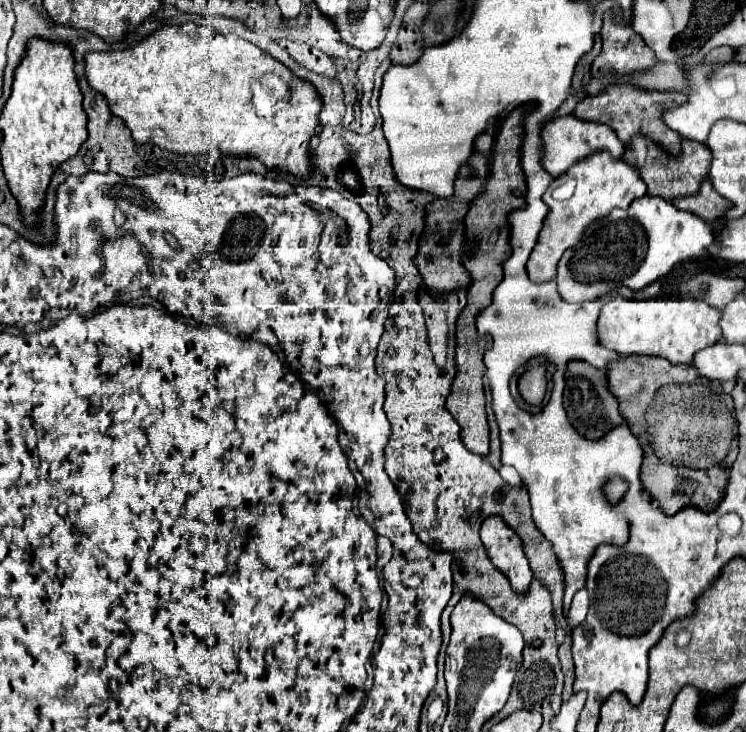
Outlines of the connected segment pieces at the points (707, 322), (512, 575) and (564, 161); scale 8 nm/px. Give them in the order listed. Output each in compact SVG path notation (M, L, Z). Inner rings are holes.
M613 298L613 304L601 308L597 320L597 340L603 348L621 352L621 356L647 354L669 360L671 364L693 364L695 352L713 346L721 338L721 310L707 306L701 300L625 300Z
M489 516L481 524L481 540L495 568L509 578L517 592L525 592L531 584L533 572L529 570L519 536L503 522L503 518Z
M561 116L555 120L549 120L543 128L543 144L545 144L545 156L543 156L543 168L553 176L561 176L563 172L567 172L575 162L579 162L585 156L591 156L593 152L601 152L601 150L617 150L617 158L621 158L621 152L625 146L621 146L621 140L615 136L615 132L611 128L607 128L607 124L599 124L599 122L583 122L577 116Z

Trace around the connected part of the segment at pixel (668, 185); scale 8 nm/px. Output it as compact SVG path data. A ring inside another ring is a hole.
M635 136L631 144L625 148L623 160L631 164L643 182L647 184L647 194L649 196L659 196L663 200L675 200L675 198L685 198L685 196L695 196L699 192L699 184L707 178L709 174L709 164L711 164L711 150L705 144L683 140L683 148L679 156L669 156L665 154L659 146L655 146L649 138Z

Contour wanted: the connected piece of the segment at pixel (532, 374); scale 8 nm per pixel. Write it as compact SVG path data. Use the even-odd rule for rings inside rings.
M533 368L527 370L521 378L519 378L519 392L521 396L529 402L529 404L541 404L543 396L545 396L545 378L543 378L543 368Z

